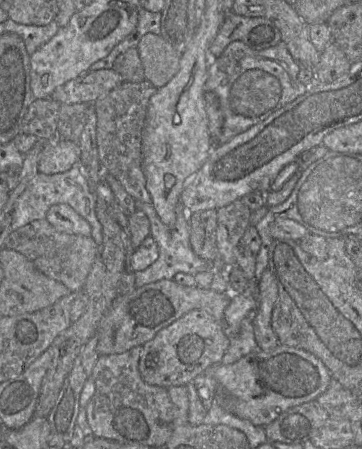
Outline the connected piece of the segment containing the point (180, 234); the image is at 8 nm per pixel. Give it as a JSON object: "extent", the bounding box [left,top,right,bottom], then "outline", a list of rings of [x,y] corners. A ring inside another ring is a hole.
{"extent":[135,202,211,287],"outline":[[[136,202],[137,209],[142,210],[150,221],[150,236],[156,241],[159,255],[148,268],[135,272],[135,286],[142,287],[162,279],[173,279],[177,273],[184,272],[197,274],[211,269],[211,262],[200,258],[195,254],[190,245],[190,226],[187,211],[178,204],[176,207],[176,221],[173,227],[166,226],[159,218],[154,206],[151,203]]]}

